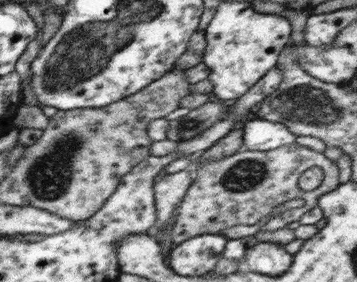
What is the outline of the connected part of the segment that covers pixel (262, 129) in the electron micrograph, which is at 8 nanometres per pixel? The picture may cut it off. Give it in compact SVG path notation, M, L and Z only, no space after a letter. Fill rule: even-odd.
M252 119L242 125L244 144L239 151L271 151L296 143L297 135L285 124Z

